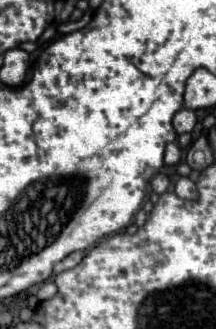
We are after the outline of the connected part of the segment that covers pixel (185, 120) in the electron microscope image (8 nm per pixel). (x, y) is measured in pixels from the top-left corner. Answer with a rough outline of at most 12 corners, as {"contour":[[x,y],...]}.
{"contour":[[182,110],[172,124],[178,134],[192,132],[196,126],[196,112]]}

